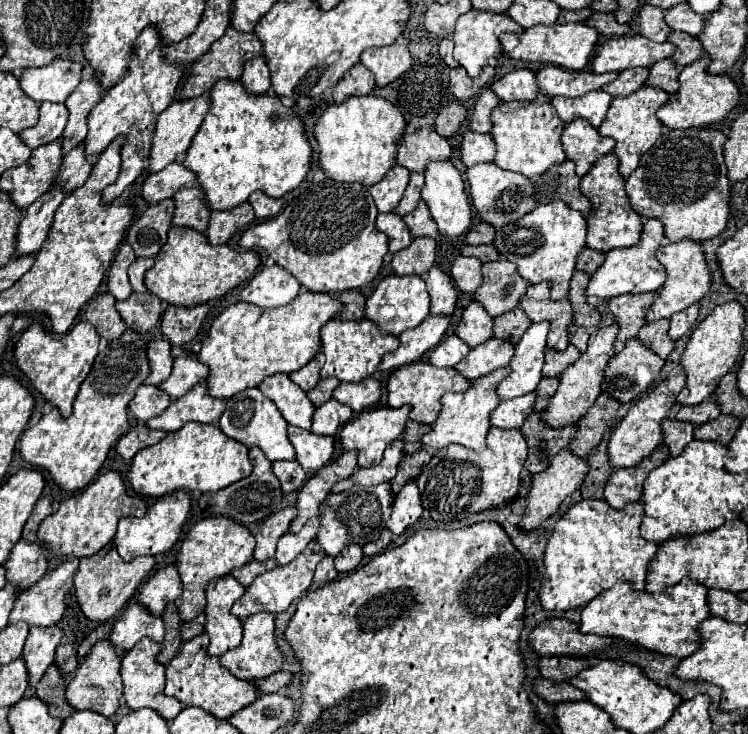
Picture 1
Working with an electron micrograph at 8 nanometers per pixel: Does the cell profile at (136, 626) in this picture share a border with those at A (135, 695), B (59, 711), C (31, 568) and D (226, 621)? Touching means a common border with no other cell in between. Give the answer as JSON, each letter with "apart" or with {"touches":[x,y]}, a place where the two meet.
{"A":{"touches":[139,640]},"B":"apart","C":"apart","D":"apart"}

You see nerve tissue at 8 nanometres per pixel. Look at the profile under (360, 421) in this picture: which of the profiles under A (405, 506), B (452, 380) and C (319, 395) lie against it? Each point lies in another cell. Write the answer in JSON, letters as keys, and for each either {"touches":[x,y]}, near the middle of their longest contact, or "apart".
{"A":"apart","B":{"touches":[401,406]},"C":"apart"}

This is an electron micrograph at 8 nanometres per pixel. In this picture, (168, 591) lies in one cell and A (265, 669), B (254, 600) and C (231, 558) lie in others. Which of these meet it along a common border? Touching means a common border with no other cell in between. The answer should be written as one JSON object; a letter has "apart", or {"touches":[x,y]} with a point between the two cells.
{"A":"apart","B":"apart","C":{"touches":[179,579]}}

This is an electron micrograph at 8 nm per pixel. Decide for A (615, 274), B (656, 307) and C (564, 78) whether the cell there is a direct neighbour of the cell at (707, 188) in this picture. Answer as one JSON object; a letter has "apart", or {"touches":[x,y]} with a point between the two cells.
{"A":{"touches":[661,225]},"B":{"touches":[682,239]},"C":"apart"}

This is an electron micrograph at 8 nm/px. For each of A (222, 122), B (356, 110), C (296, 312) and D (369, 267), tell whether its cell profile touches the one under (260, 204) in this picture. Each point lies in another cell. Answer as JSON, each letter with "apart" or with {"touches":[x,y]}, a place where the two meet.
{"A":{"touches":[264,194]},"B":"apart","C":"apart","D":{"touches":[272,217]}}

